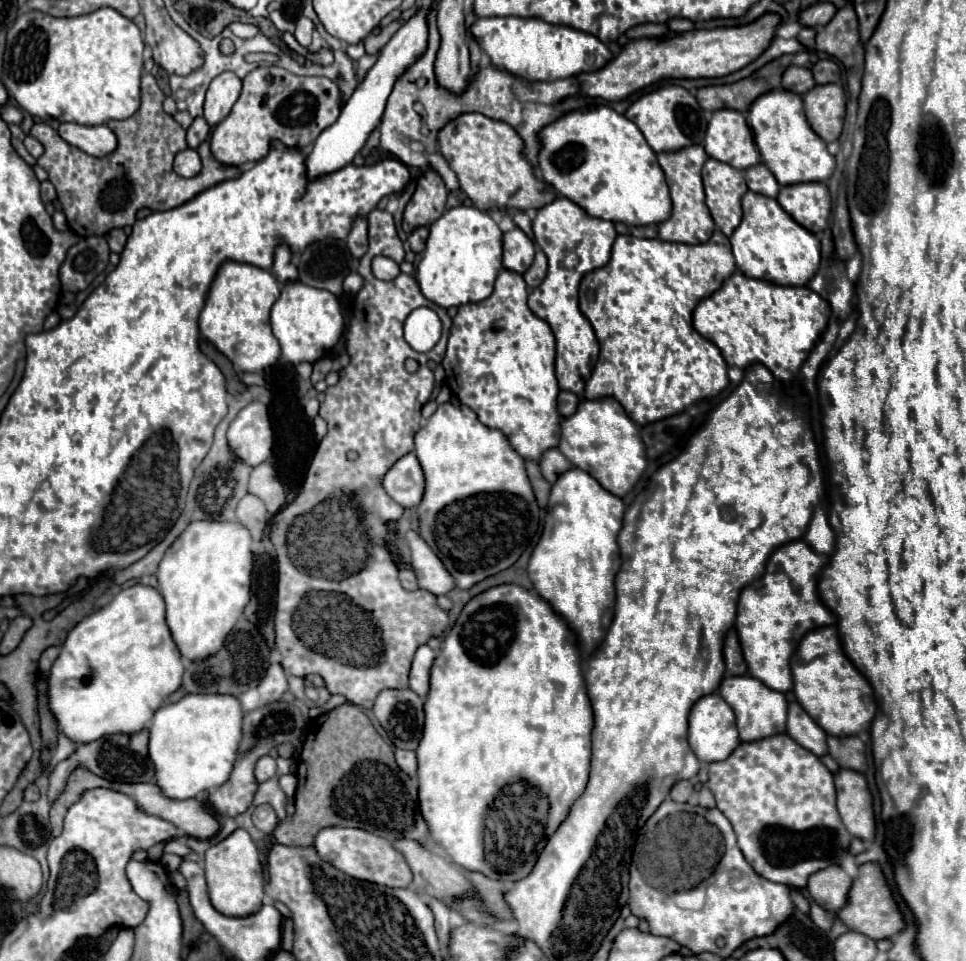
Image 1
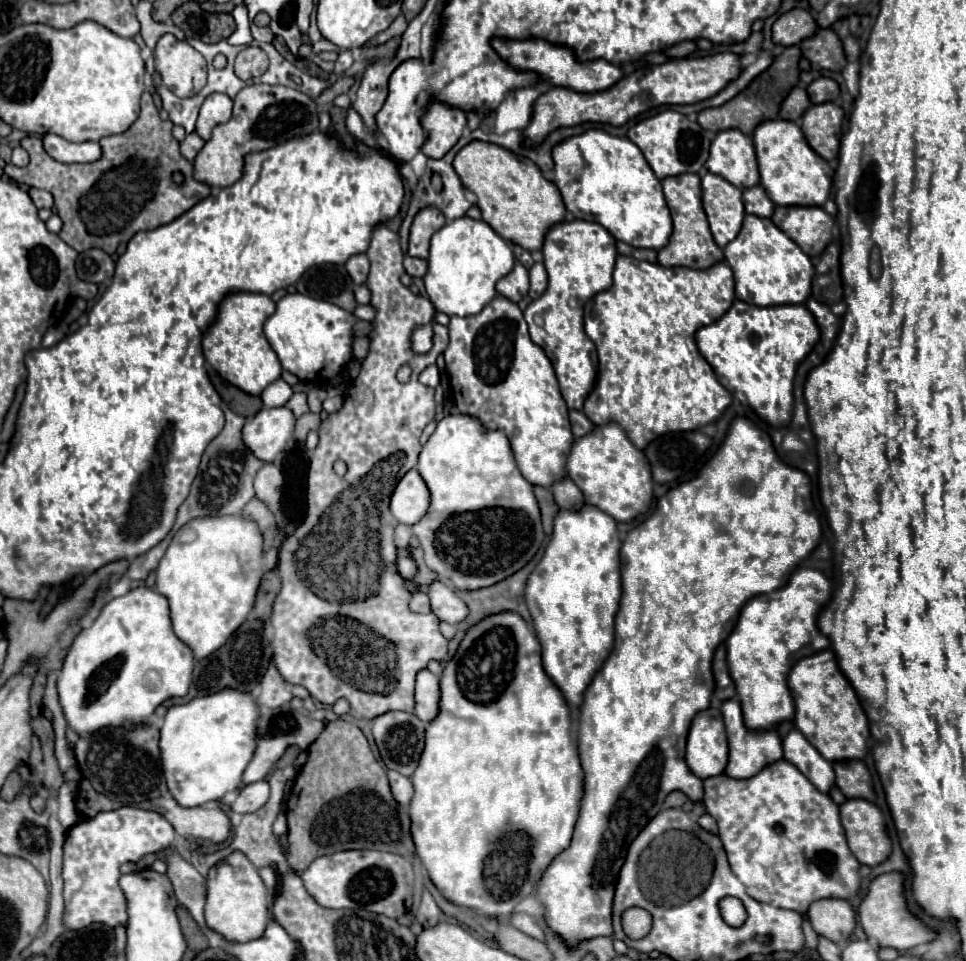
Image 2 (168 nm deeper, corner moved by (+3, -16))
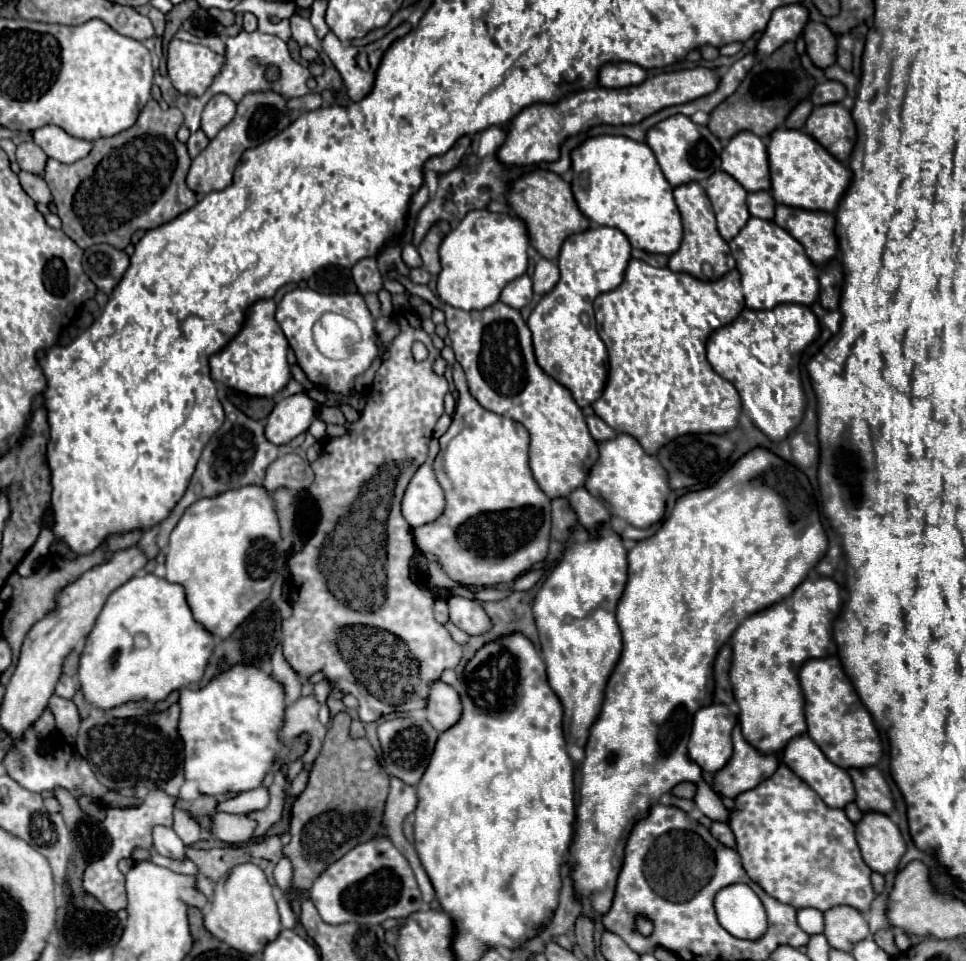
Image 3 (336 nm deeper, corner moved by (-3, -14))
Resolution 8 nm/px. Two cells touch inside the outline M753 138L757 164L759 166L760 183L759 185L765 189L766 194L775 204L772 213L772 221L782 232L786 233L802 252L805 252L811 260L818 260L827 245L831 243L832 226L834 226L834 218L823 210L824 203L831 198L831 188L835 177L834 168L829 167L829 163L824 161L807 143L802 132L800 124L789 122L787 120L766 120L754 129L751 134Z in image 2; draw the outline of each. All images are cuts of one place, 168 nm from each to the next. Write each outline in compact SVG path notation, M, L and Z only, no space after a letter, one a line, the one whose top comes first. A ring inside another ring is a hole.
M766 120L754 129L753 138L760 183L775 206L823 207L831 198L834 168L807 143L800 124L787 120Z
M775 206L771 219L811 260L818 260L833 240L835 220L822 207Z

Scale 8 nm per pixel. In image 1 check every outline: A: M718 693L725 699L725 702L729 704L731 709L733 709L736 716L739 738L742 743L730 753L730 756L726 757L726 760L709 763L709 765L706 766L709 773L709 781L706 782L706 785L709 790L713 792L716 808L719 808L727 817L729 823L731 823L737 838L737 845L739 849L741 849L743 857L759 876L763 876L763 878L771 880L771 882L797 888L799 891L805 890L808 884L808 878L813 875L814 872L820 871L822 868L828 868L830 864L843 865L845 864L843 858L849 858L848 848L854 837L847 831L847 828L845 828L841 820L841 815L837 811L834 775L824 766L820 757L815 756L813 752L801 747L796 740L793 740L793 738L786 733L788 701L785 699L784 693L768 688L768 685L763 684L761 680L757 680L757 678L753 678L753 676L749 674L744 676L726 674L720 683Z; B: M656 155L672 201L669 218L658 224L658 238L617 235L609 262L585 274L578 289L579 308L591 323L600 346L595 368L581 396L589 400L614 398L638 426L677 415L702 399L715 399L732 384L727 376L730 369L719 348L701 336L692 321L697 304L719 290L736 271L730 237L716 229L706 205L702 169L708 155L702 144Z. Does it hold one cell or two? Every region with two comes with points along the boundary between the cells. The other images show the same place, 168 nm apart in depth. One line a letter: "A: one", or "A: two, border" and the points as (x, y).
A: two, border (785, 733), (774, 733), (753, 741), (742, 742)
B: two, border (715, 228), (702, 243), (682, 243), (658, 238)

